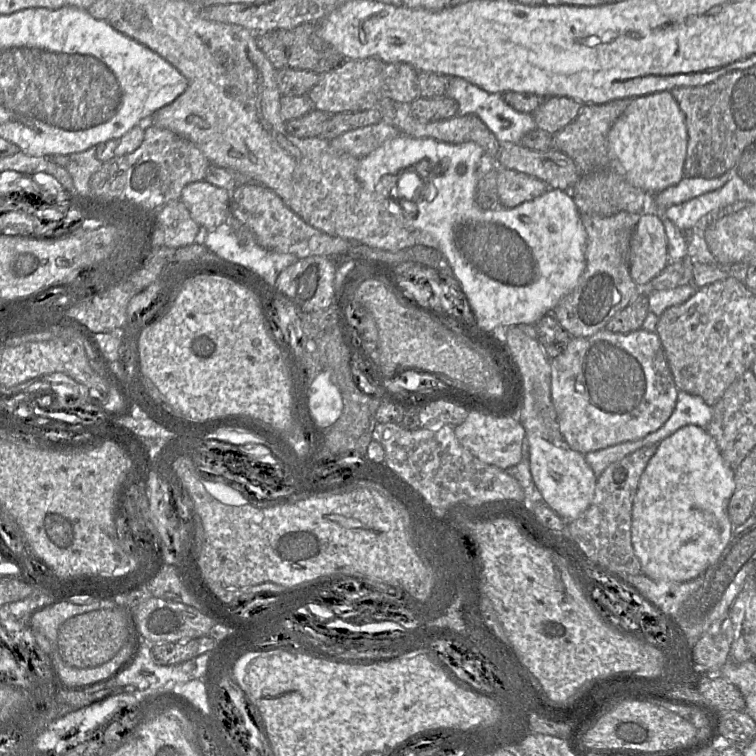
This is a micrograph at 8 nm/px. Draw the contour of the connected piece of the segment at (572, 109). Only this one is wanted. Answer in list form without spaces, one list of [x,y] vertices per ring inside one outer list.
[[[548,97],[532,113],[536,129],[554,135],[576,119],[583,103],[565,97]]]

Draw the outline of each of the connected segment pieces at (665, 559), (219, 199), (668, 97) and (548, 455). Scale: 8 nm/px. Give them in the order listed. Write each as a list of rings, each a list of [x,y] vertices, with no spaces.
[[[686,425],[659,443],[656,453],[641,475],[632,509],[631,540],[643,574],[655,581],[687,582],[699,576],[717,561],[732,538],[733,523],[728,514],[728,506],[736,486],[734,474],[735,471],[727,465],[716,441],[706,429],[696,425]]]
[[[203,180],[186,185],[180,200],[202,230],[210,231],[228,220],[230,193]]]
[[[671,91],[633,98],[608,132],[610,168],[648,195],[656,195],[683,178],[688,131],[685,115]]]
[[[527,435],[530,472],[546,504],[564,521],[572,522],[591,505],[597,477],[583,454],[567,446],[555,446],[536,435]]]

